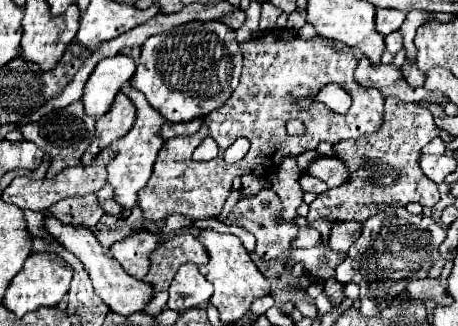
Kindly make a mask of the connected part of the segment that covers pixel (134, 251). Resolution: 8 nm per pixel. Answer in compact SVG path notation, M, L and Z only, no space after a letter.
M139 229L133 235L127 235L125 239L117 241L111 245L111 255L123 265L123 269L137 277L143 279L145 273L149 271L149 255L163 243L161 233L153 233L147 229Z

